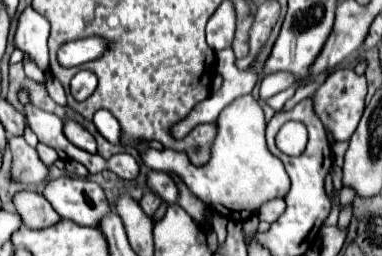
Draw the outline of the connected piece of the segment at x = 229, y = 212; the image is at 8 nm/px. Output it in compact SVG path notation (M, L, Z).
M239 96L223 108L217 120L217 138L211 148L207 166L191 166L189 158L175 150L145 148L139 152L143 164L151 170L175 172L183 178L189 190L206 206L224 214L229 220L247 220L255 210L271 200L283 198L289 188L289 176L279 158L265 146L265 120L259 102L253 96Z

